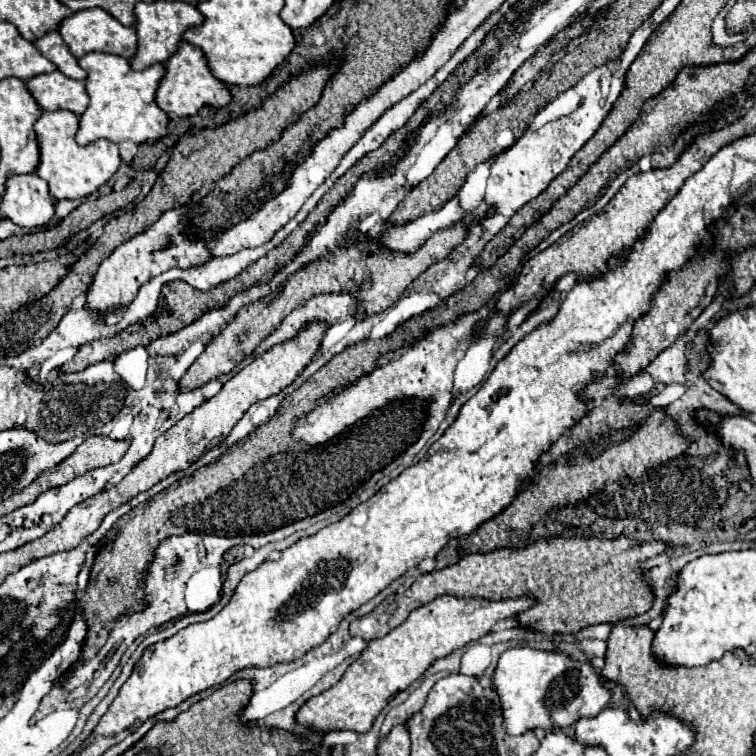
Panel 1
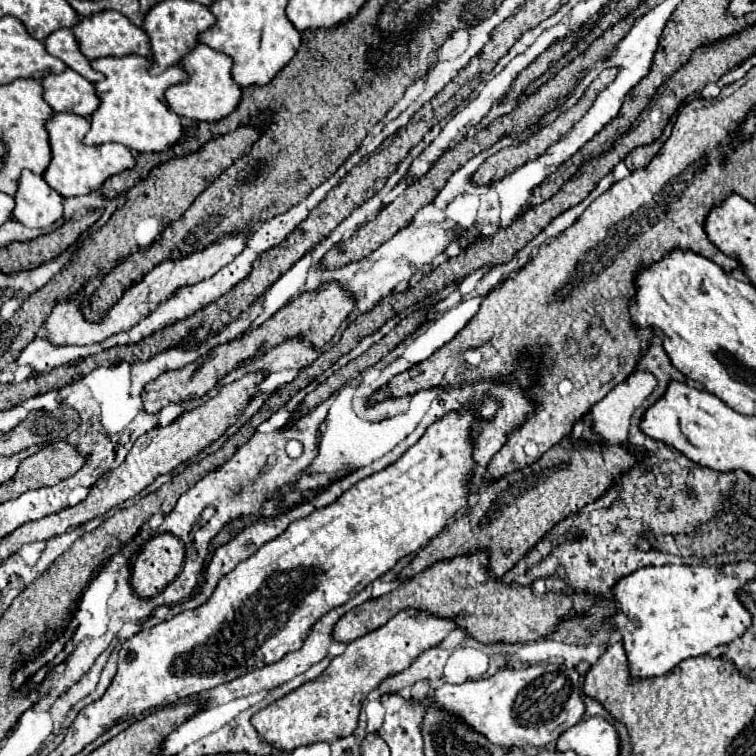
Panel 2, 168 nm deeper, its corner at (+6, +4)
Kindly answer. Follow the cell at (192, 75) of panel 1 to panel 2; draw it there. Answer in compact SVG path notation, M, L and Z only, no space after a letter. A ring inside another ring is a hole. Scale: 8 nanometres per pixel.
M199 44L189 56L183 58L181 66L189 74L189 82L171 86L165 92L165 98L167 98L169 106L173 108L173 112L177 112L179 116L185 116L185 118L201 120L201 122L217 122L217 120L229 116L229 112L233 112L233 108L237 108L237 104L241 100L241 86L231 76L233 60L227 54L217 52L205 44Z

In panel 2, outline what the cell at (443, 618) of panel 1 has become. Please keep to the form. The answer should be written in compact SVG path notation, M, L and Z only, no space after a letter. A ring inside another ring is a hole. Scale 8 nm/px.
M403 610L381 628L349 642L345 652L335 656L319 678L305 682L297 690L253 714L251 724L263 742L287 752L299 746L349 736L357 726L365 696L387 676L405 670L421 652L437 646L455 628L453 620L435 618L433 614L421 610Z

